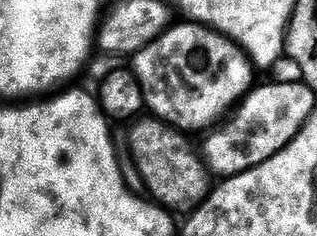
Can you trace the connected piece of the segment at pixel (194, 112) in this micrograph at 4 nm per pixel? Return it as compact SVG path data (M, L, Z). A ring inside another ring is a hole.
M182 23L168 28L152 44L145 45L140 52L135 53L133 71L143 91L143 103L149 112L151 108L150 115L184 133L192 134L191 132L199 132L202 128L210 129L218 125L251 91L256 80L255 72L251 69L252 61L235 41L213 28L208 28L206 24Z

